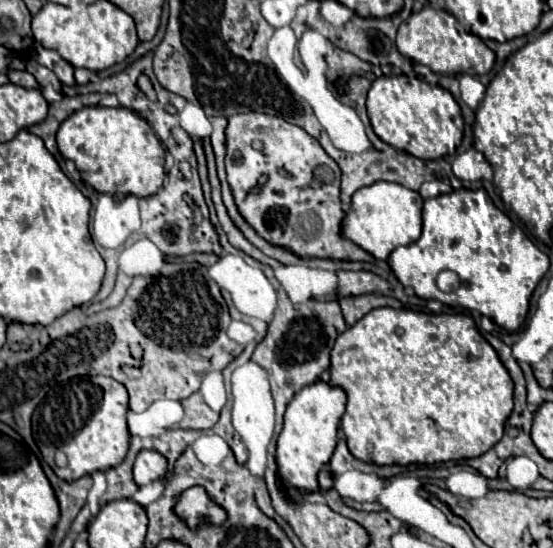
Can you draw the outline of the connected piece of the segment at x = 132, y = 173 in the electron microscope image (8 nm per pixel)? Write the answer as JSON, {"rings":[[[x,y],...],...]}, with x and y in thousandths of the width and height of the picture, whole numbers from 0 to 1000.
{"rings":[[[179,192],[150,195],[146,203],[136,203],[125,217],[114,221],[103,243],[103,265],[107,265],[110,283],[118,290],[128,290],[139,301],[146,327],[168,338],[168,345],[179,352],[204,352],[215,341],[215,352],[266,359],[266,356],[280,356],[284,345],[295,338],[298,272],[291,257],[280,250],[280,243],[273,239],[273,232],[266,228],[266,221],[259,221],[259,214],[251,214],[251,206],[237,199],[226,199],[226,195],[201,199],[201,195],[179,195]]]}

